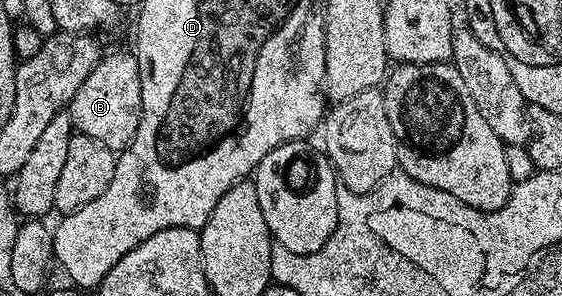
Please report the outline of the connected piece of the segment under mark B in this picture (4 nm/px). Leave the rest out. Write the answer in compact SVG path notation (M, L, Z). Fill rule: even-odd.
M136 53L102 57L75 92L73 101L67 106L67 113L73 120L76 133L103 140L103 144L115 152L124 150L135 136L141 119L141 77Z

